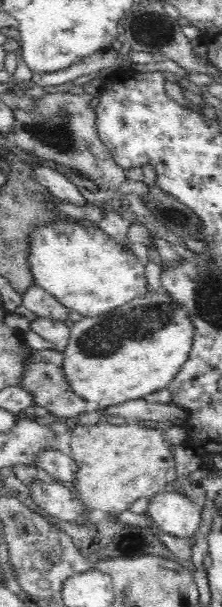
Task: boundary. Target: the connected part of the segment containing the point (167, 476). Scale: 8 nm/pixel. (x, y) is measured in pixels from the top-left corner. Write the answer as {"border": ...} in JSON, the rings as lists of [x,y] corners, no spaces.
{"border":[[[101,421],[94,425],[77,425],[71,434],[72,459],[79,464],[79,473],[71,488],[87,504],[90,513],[94,513],[94,520],[98,515],[109,524],[109,514],[112,517],[122,513],[132,501],[152,496],[175,480],[176,445],[159,427]]]}

